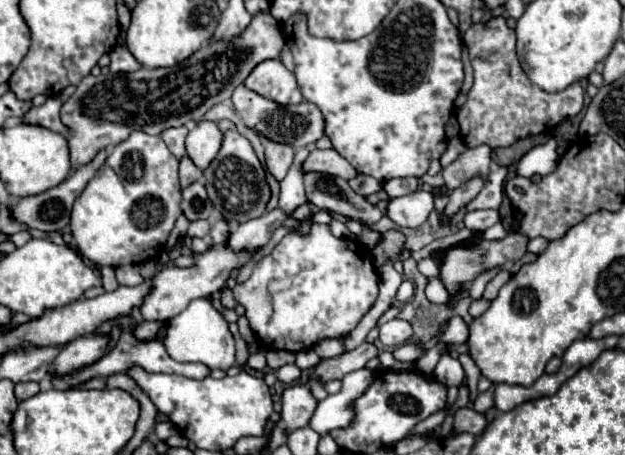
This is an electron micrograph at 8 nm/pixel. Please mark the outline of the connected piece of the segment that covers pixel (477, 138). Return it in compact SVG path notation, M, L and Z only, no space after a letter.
M503 17L489 19L487 23L473 23L465 31L475 83L465 105L459 109L457 119L461 125L461 139L469 147L509 147L519 139L555 129L563 119L575 117L583 107L583 89L579 83L573 83L559 93L545 93L533 87L519 65L515 43L515 31L507 27Z

